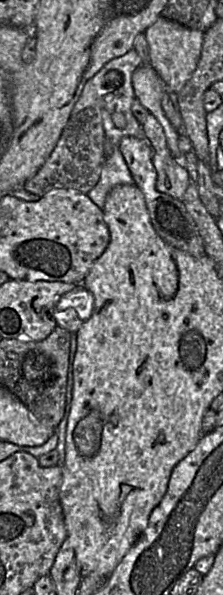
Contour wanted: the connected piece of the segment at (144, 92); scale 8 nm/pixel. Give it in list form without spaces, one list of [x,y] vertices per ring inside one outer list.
[[[142,64],[132,75],[132,86],[136,100],[147,108],[163,126],[168,148],[182,162],[182,153],[177,146],[179,133],[167,118],[162,107],[166,85],[157,72],[148,64]]]

